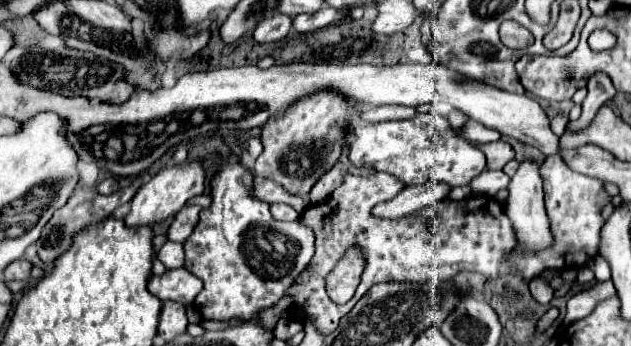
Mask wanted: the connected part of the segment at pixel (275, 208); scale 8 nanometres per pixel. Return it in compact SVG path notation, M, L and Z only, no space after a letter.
M275 203L275 205L269 207L269 211L271 211L271 215L273 215L275 219L279 219L279 221L295 221L295 219L299 217L299 213L297 213L293 207L285 205L285 203Z

